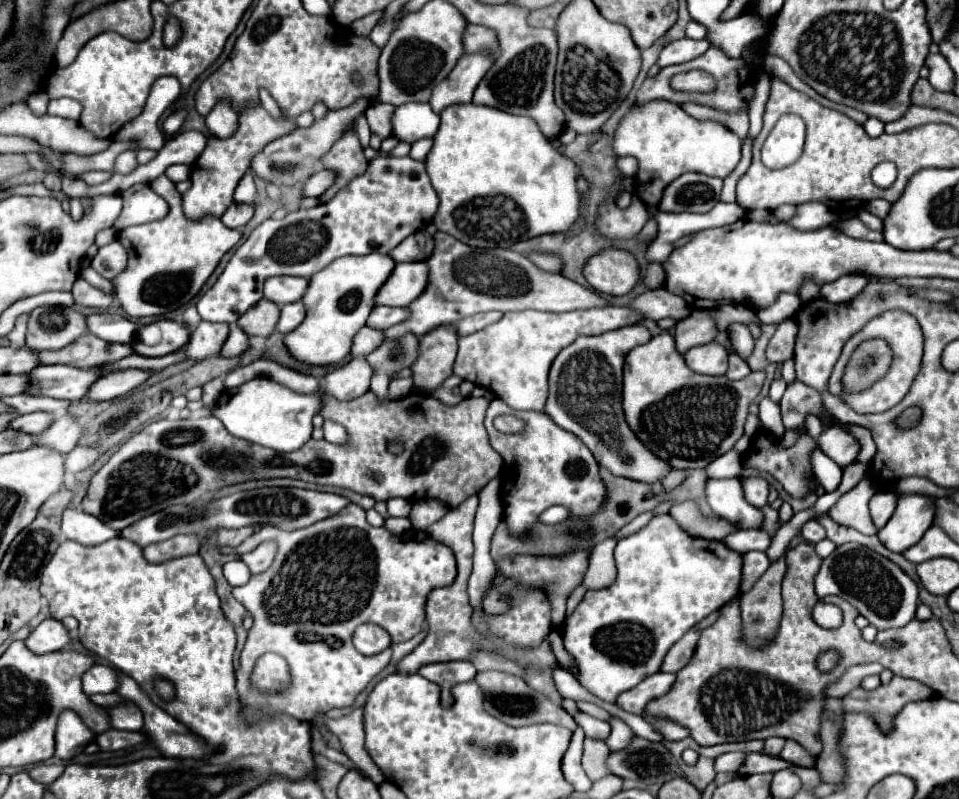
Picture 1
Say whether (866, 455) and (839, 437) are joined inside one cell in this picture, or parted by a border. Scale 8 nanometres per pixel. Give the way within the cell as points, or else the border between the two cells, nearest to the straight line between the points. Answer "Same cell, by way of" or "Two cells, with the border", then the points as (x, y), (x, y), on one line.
Two cells, with the border (843, 425), (845, 428), (847, 428), (849, 432), (851, 432), (852, 435), (855, 435), (855, 438), (859, 441), (860, 452), (857, 460)

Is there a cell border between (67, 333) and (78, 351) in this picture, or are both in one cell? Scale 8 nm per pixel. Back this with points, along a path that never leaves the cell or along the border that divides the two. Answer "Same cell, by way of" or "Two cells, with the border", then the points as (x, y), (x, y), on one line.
Two cells, with the border (39, 352), (66, 348), (70, 343), (74, 343), (74, 341), (77, 341), (88, 332)

